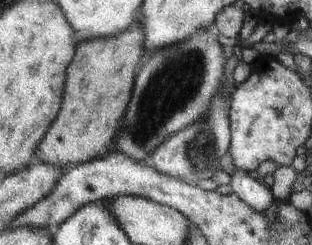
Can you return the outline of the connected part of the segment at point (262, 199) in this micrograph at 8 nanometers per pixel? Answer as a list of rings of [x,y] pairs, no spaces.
[[[233,169],[230,176],[232,193],[237,195],[255,213],[267,211],[269,205],[274,204],[274,196],[270,188],[253,174],[248,174],[243,169]]]

